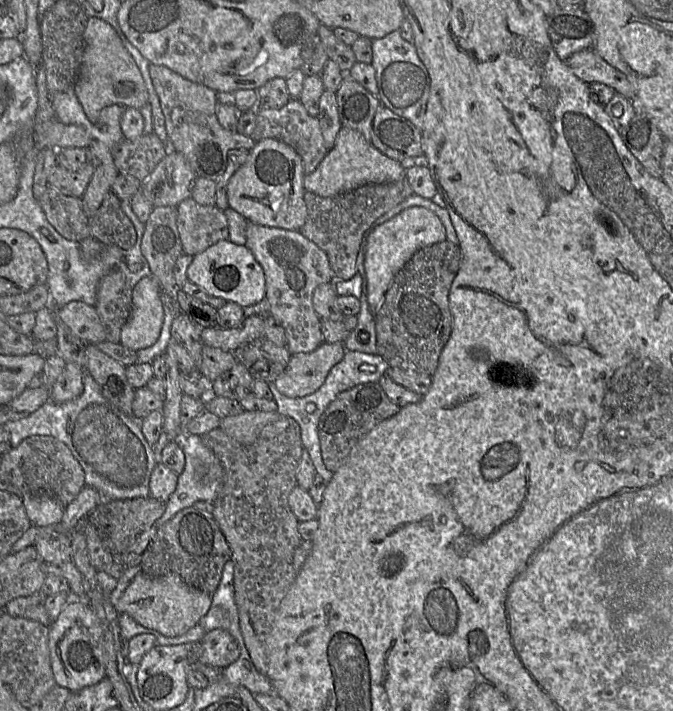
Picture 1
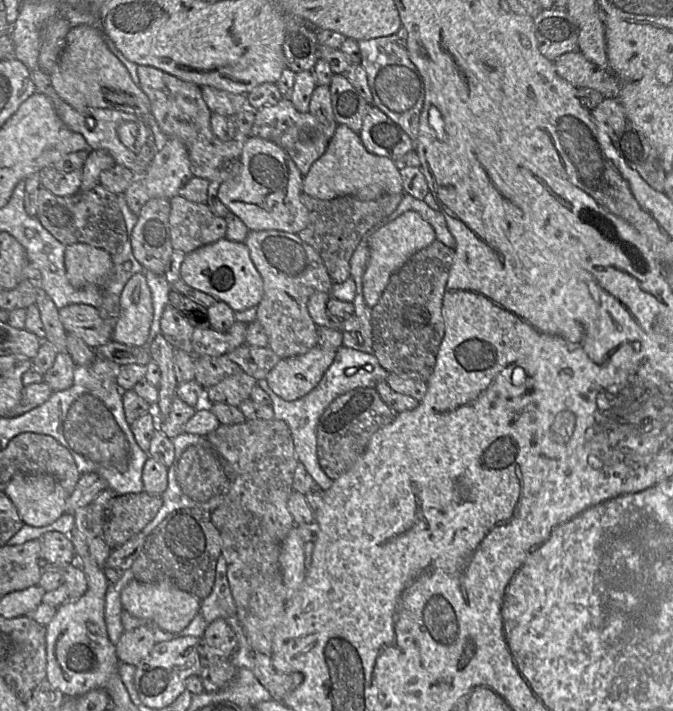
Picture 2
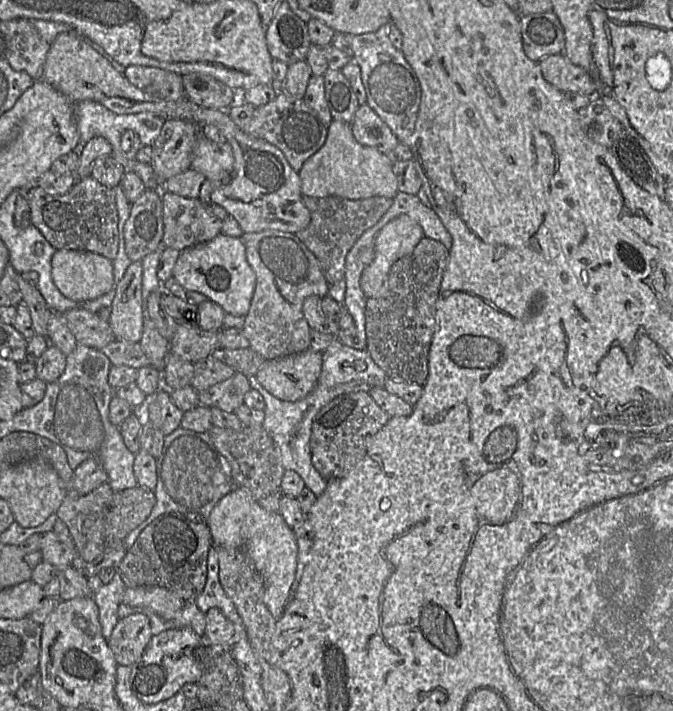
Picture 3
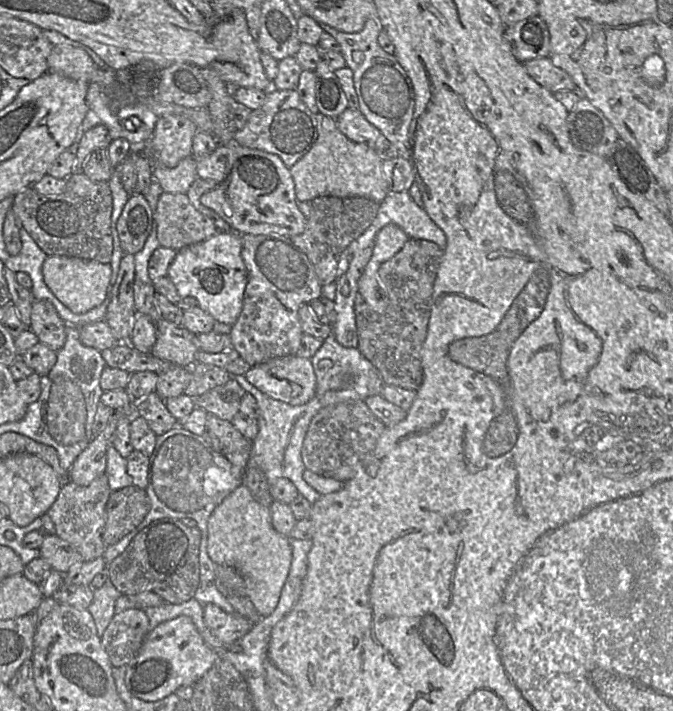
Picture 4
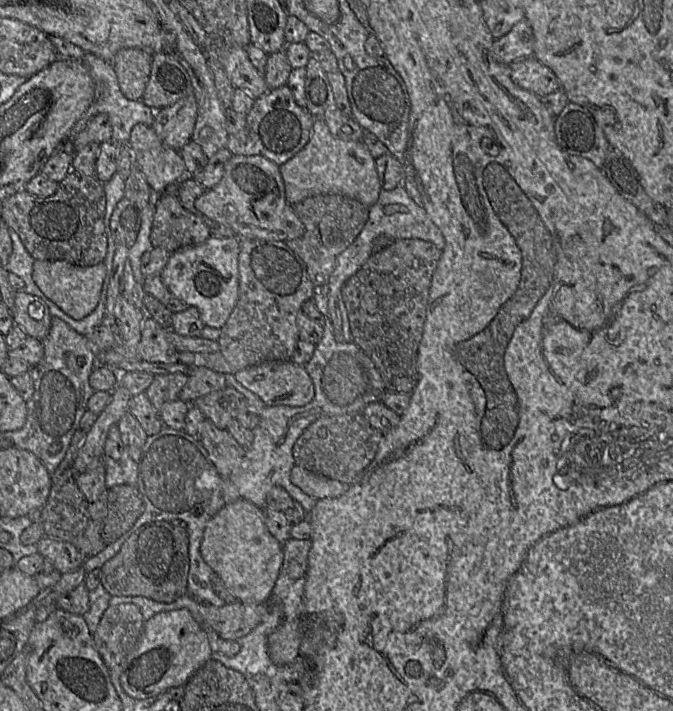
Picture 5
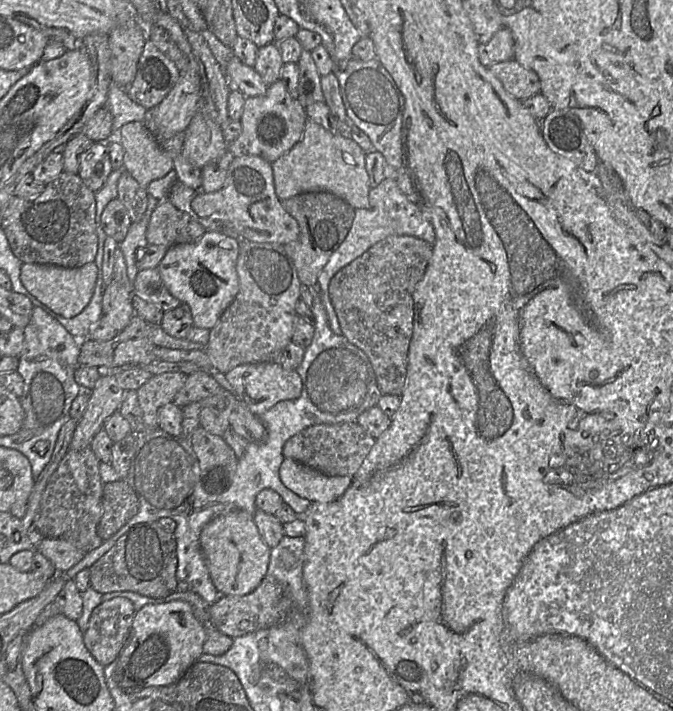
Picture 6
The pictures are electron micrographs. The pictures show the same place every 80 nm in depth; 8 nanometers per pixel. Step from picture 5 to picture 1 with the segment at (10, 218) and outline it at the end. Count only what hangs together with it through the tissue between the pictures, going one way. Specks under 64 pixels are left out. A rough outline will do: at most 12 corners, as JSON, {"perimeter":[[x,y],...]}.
{"perimeter":[[47,186],[39,201],[66,240],[129,249],[134,225],[110,192],[92,218],[82,198]]}

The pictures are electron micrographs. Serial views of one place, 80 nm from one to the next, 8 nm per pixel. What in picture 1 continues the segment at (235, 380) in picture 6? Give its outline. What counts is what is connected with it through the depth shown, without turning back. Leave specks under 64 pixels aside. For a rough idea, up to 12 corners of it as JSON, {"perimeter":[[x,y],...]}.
{"perimeter":[[342,342],[292,355],[273,385],[309,395],[341,361]]}

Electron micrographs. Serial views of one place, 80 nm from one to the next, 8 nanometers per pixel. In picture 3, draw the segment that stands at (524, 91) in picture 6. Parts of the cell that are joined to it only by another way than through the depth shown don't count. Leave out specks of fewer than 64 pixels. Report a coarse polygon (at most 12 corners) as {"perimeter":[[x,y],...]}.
{"perimeter":[[562,53],[538,63],[543,77],[565,93],[604,94],[585,69]]}

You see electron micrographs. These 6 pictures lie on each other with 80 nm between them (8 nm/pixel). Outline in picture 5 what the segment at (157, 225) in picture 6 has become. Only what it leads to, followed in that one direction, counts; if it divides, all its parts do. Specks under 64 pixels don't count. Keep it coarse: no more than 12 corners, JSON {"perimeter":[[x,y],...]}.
{"perimeter":[[161,194],[150,240],[174,252],[212,236],[175,194]]}

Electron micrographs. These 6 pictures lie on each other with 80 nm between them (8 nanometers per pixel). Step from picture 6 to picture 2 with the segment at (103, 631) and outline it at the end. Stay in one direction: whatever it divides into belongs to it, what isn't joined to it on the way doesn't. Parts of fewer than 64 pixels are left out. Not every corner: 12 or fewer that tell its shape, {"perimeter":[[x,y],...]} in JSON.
{"perimeter":[[142,625],[115,644],[121,663],[139,664],[155,644]]}

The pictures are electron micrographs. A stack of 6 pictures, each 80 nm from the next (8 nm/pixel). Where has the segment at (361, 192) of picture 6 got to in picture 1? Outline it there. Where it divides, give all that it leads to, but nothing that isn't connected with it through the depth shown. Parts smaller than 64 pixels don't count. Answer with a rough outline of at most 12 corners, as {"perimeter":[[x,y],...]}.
{"perimeter":[[342,127],[308,192],[330,197],[399,181],[406,169]]}

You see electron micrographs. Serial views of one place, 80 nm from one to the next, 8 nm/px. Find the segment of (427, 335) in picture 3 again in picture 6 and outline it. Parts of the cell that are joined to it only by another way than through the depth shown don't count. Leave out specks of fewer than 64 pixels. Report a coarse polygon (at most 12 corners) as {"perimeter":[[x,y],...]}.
{"perimeter":[[389,236],[328,293],[383,395],[405,387],[413,293],[433,255]]}

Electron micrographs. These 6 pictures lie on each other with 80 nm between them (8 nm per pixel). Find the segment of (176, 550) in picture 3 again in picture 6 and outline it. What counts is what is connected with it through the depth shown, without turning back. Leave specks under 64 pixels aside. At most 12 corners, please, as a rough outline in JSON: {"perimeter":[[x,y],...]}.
{"perimeter":[[131,527],[90,587],[164,598],[179,587],[173,532]]}

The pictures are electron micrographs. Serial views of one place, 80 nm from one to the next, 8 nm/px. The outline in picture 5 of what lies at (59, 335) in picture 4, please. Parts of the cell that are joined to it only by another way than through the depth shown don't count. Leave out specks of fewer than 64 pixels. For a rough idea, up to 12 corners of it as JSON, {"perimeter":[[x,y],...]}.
{"perimeter":[[19,291],[14,324],[42,341],[52,319],[40,298]]}

